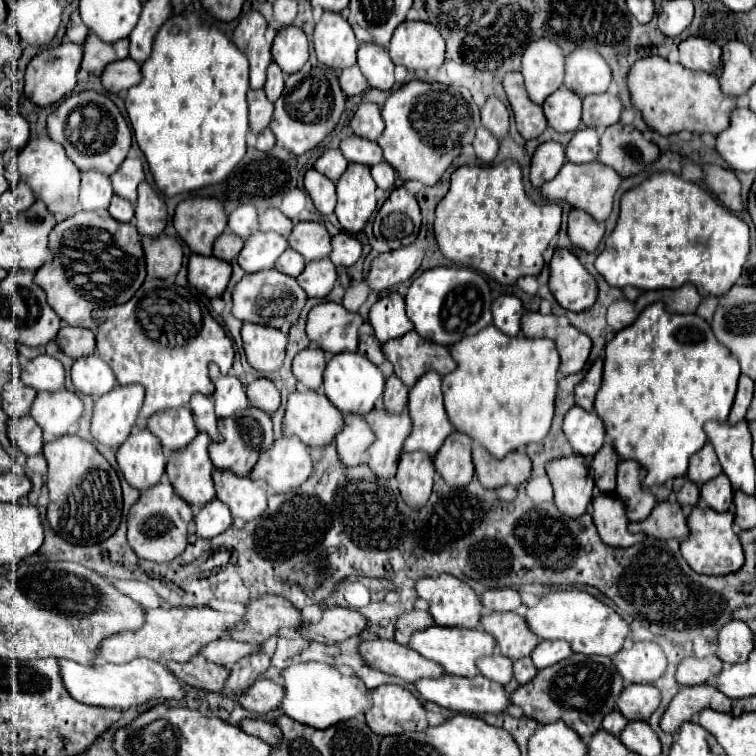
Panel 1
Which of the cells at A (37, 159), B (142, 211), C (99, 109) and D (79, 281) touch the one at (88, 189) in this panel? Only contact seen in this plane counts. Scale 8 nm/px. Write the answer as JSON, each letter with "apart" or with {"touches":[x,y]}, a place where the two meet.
{"A":{"touches":[79,191]},"B":"apart","C":{"touches":[96,170]},"D":{"touches":[94,210]}}

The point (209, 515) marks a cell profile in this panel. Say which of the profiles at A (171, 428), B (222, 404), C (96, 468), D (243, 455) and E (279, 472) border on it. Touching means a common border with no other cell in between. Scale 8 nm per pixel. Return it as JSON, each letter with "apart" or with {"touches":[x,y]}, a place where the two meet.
{"A":"apart","B":"apart","C":"apart","D":"apart","E":"apart"}

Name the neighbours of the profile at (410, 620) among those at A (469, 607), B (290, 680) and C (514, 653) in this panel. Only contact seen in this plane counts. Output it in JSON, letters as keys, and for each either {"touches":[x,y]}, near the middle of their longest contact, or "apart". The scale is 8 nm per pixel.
{"A":{"touches":[431,616]},"B":"apart","C":"apart"}

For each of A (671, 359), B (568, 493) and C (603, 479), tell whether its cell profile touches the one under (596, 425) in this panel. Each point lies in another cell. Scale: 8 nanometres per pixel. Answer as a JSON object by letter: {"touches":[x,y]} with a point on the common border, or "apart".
{"A":{"touches":[601,422]},"B":{"touches":[581,455]},"C":{"touches":[599,449]}}

